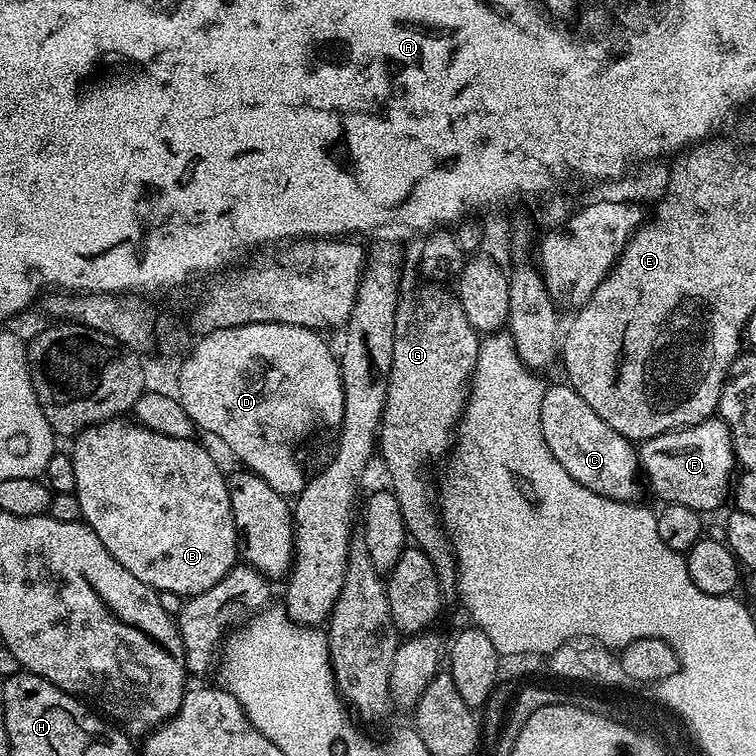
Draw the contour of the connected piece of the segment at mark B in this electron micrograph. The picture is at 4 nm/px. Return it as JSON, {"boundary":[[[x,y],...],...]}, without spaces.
{"boundary":[[[117,418],[82,429],[71,444],[75,495],[81,504],[83,523],[102,538],[102,546],[134,578],[149,584],[157,593],[173,592],[187,598],[210,590],[237,563],[238,533],[228,481],[222,469],[210,460],[203,443],[168,437],[131,419]]]}

